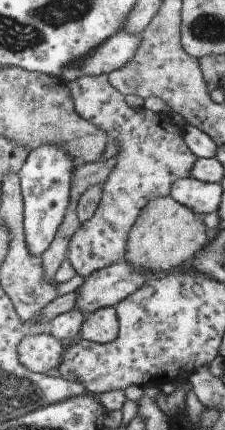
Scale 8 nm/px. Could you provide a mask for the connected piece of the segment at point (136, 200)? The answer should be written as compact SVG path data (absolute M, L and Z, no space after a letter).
M107 74L83 76L72 82L67 82L66 86L70 91L75 113L104 131L109 140L111 155L116 160L103 181L101 199L96 210L87 221L80 224L67 244L67 261L72 265L73 271L77 275L86 278L90 273L108 265L116 264L123 259L128 231L134 225L139 212L146 206L146 203L169 196L173 182L177 182L178 179L189 178L191 168L197 158L185 145L182 131L171 121L169 115L165 113L156 114L143 107L128 107L123 96L109 85Z

